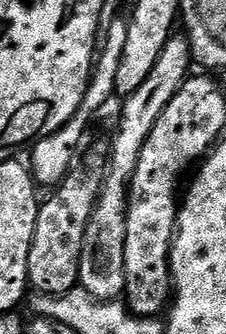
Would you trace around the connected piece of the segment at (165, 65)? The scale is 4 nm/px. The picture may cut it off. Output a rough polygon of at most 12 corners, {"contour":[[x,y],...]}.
{"contour":[[187,36],[123,98],[86,223],[78,285],[126,293],[128,186],[158,115],[193,68]]}

